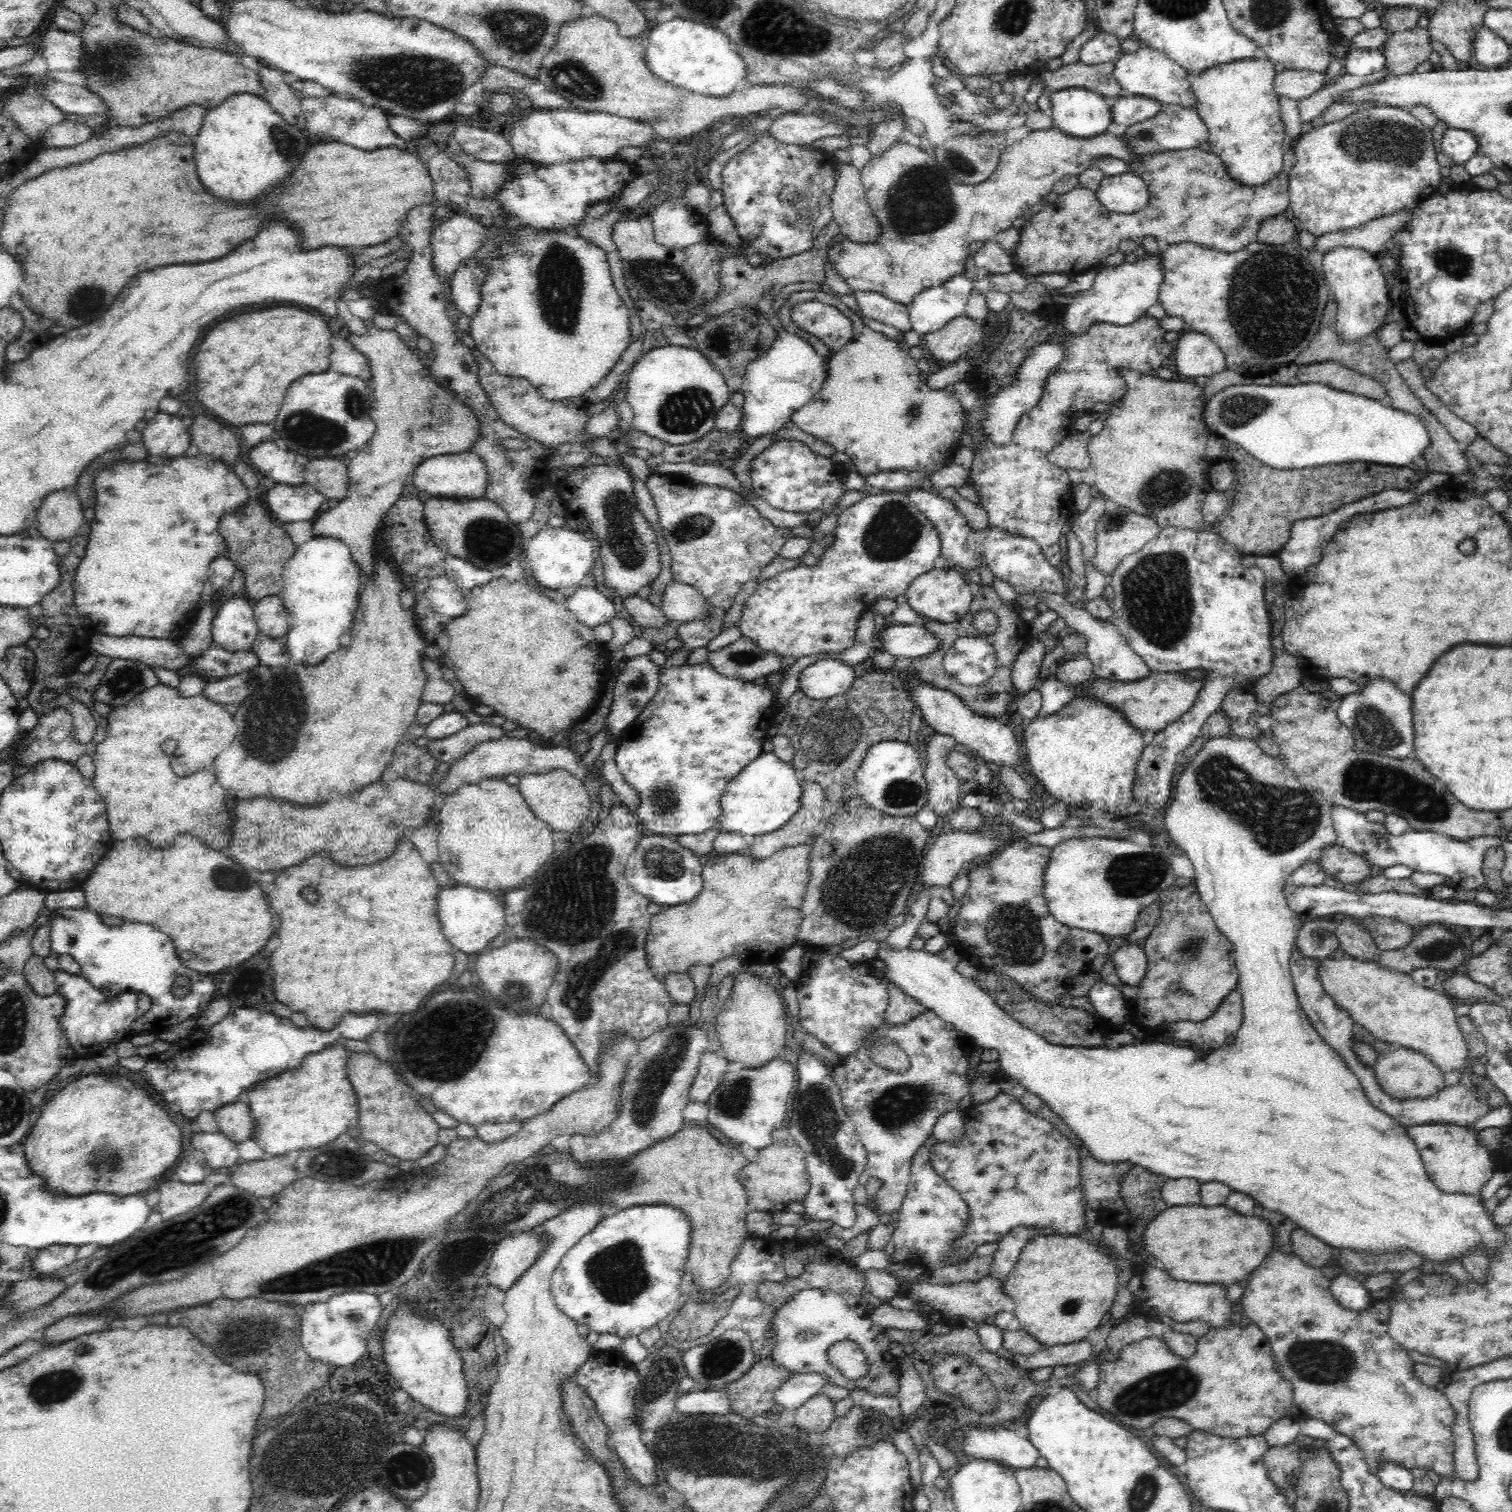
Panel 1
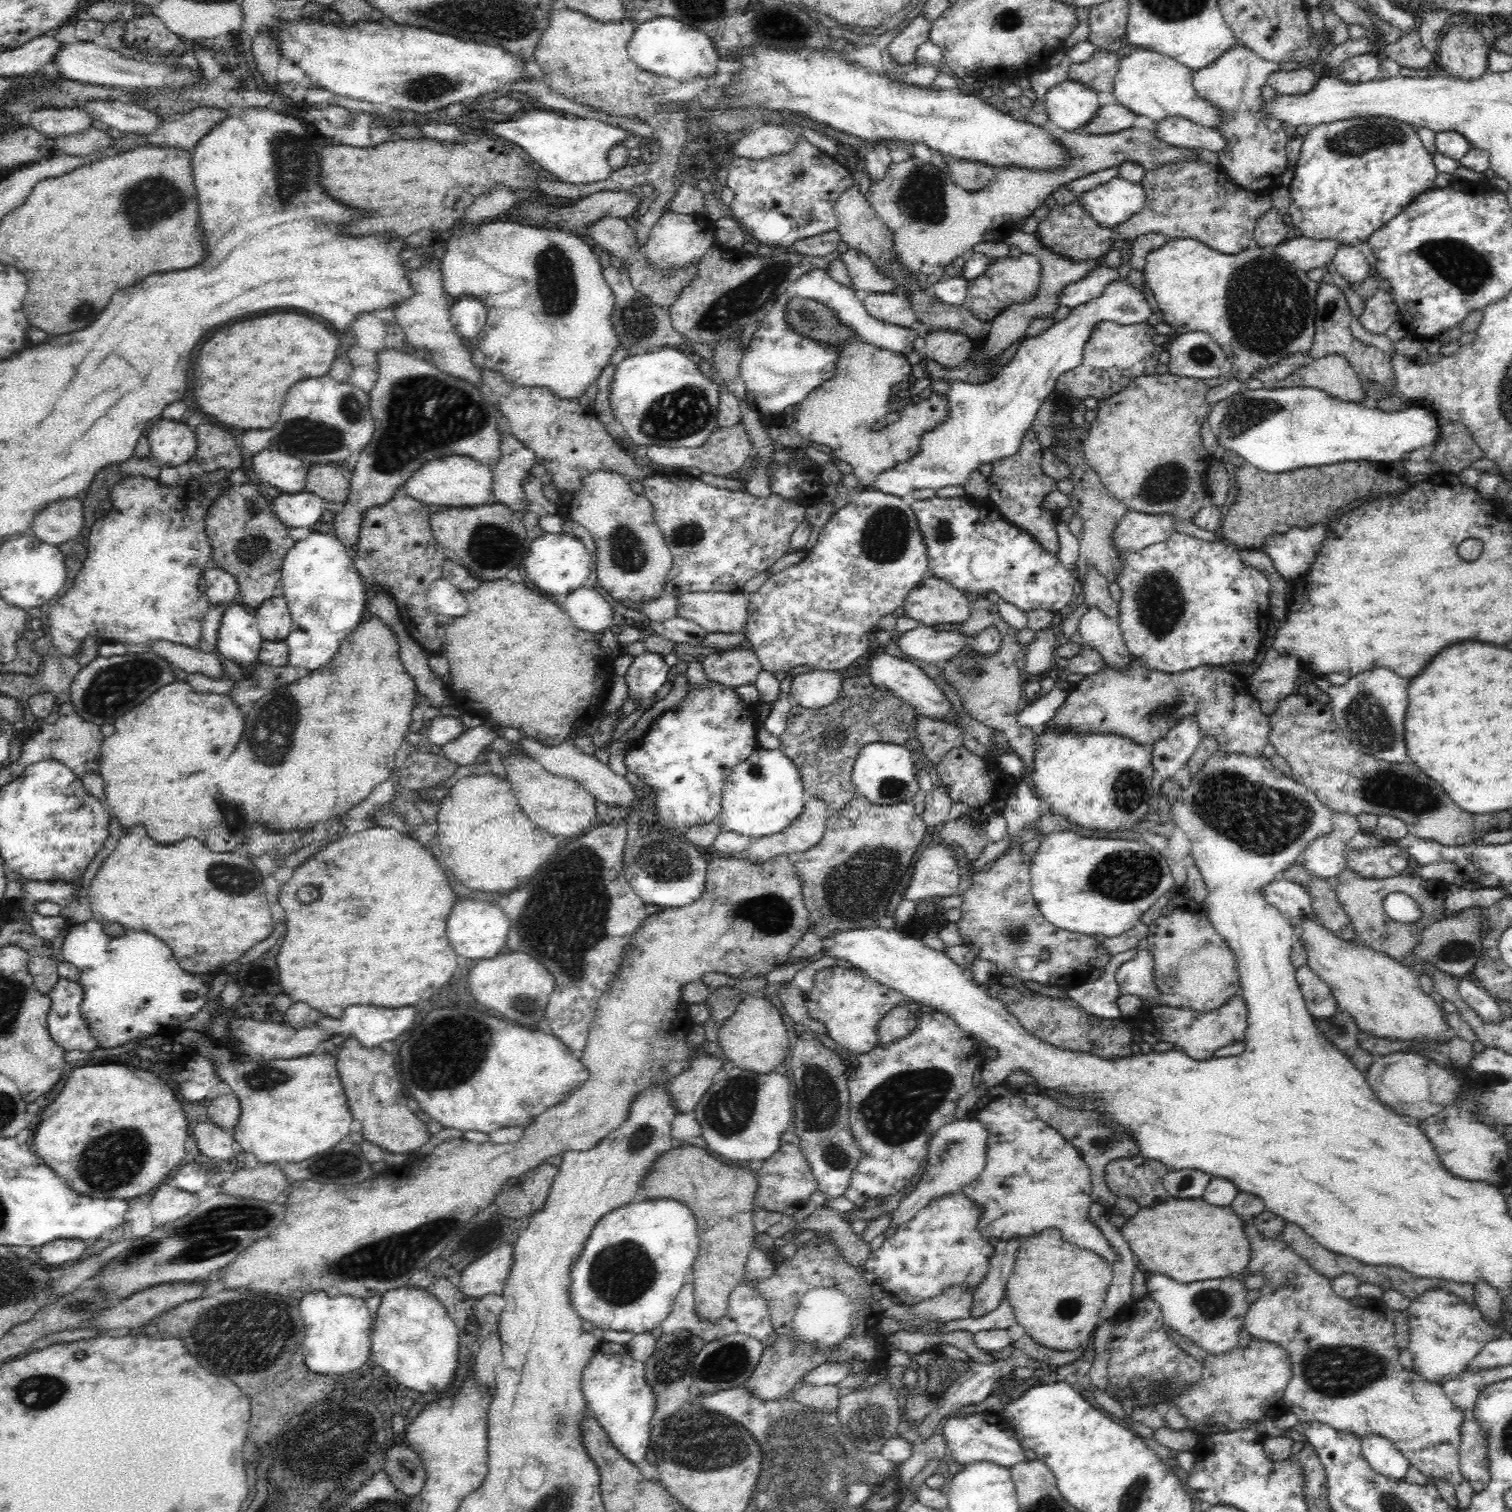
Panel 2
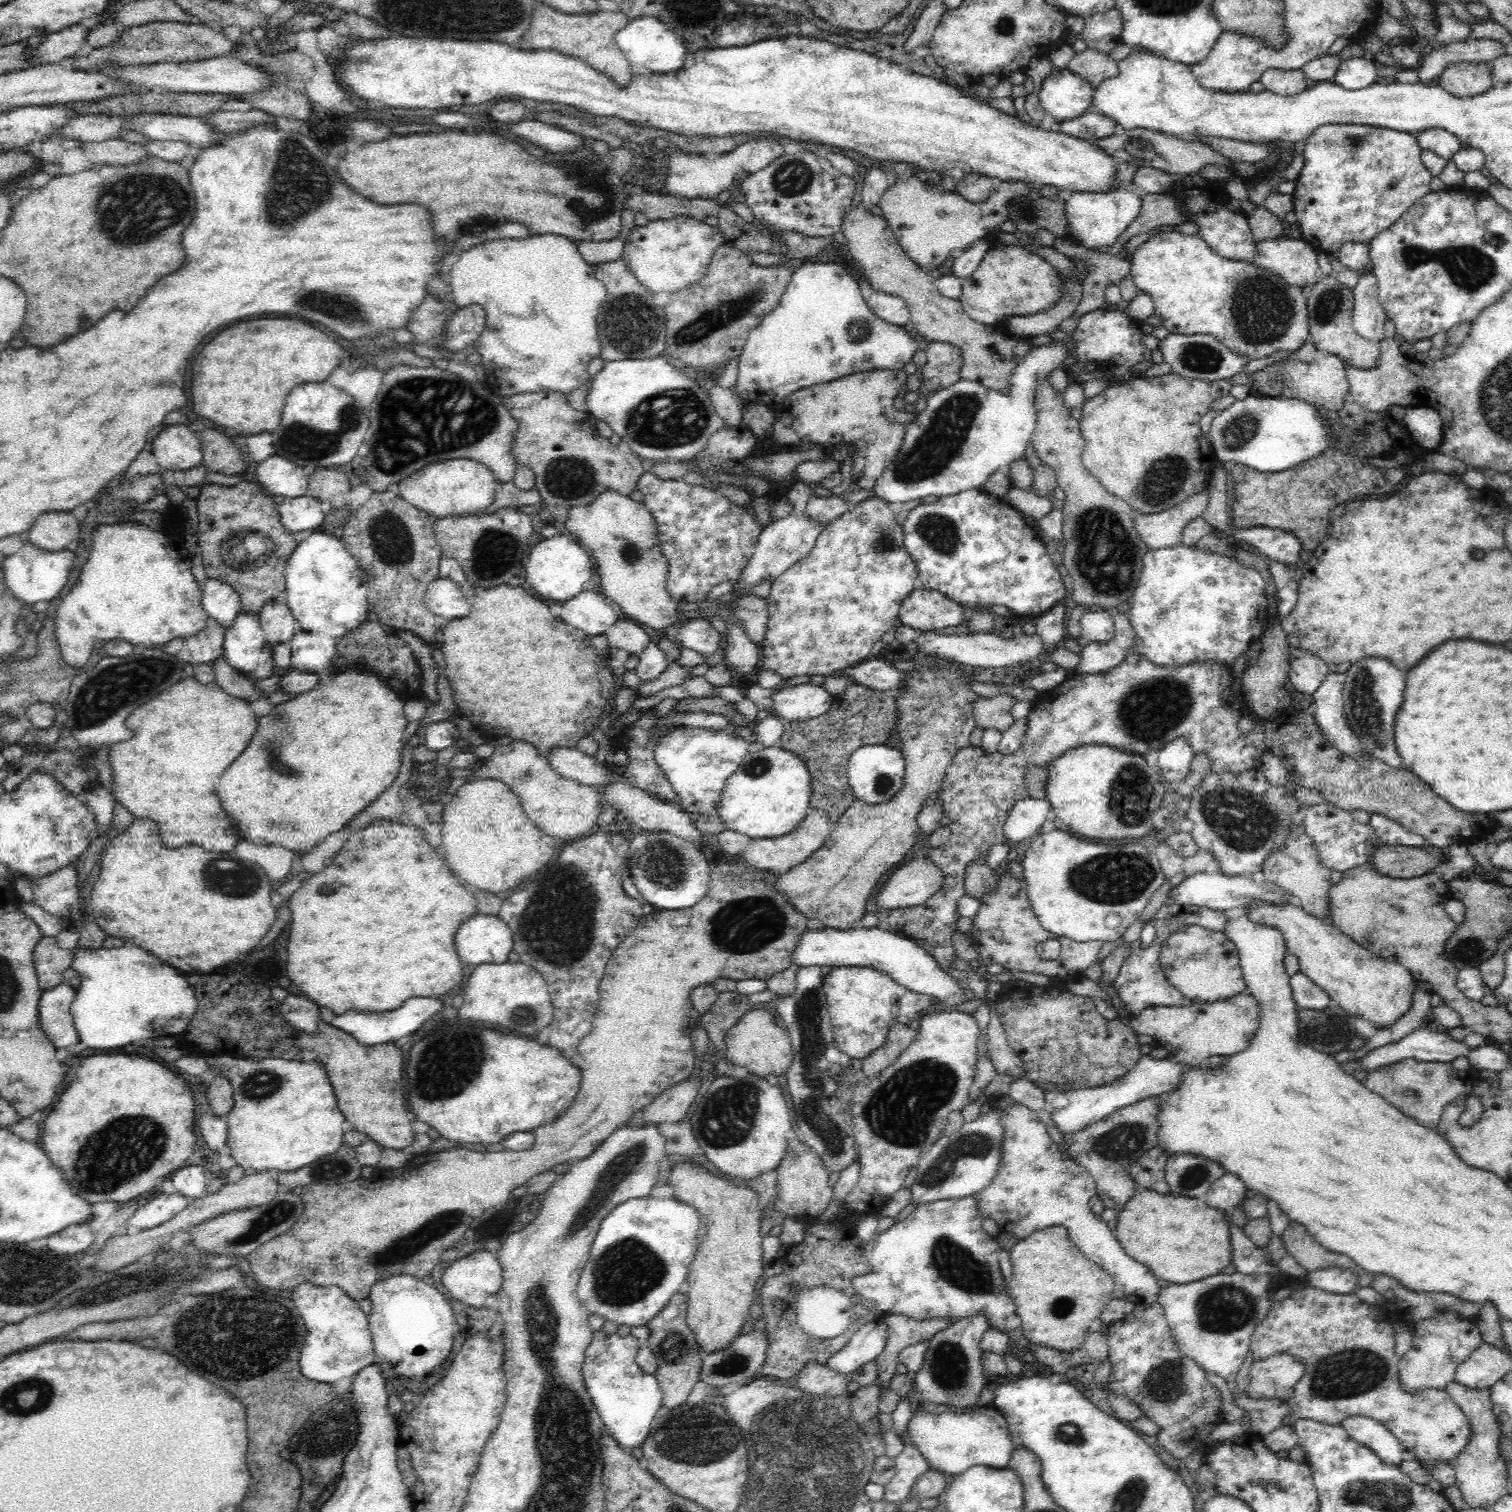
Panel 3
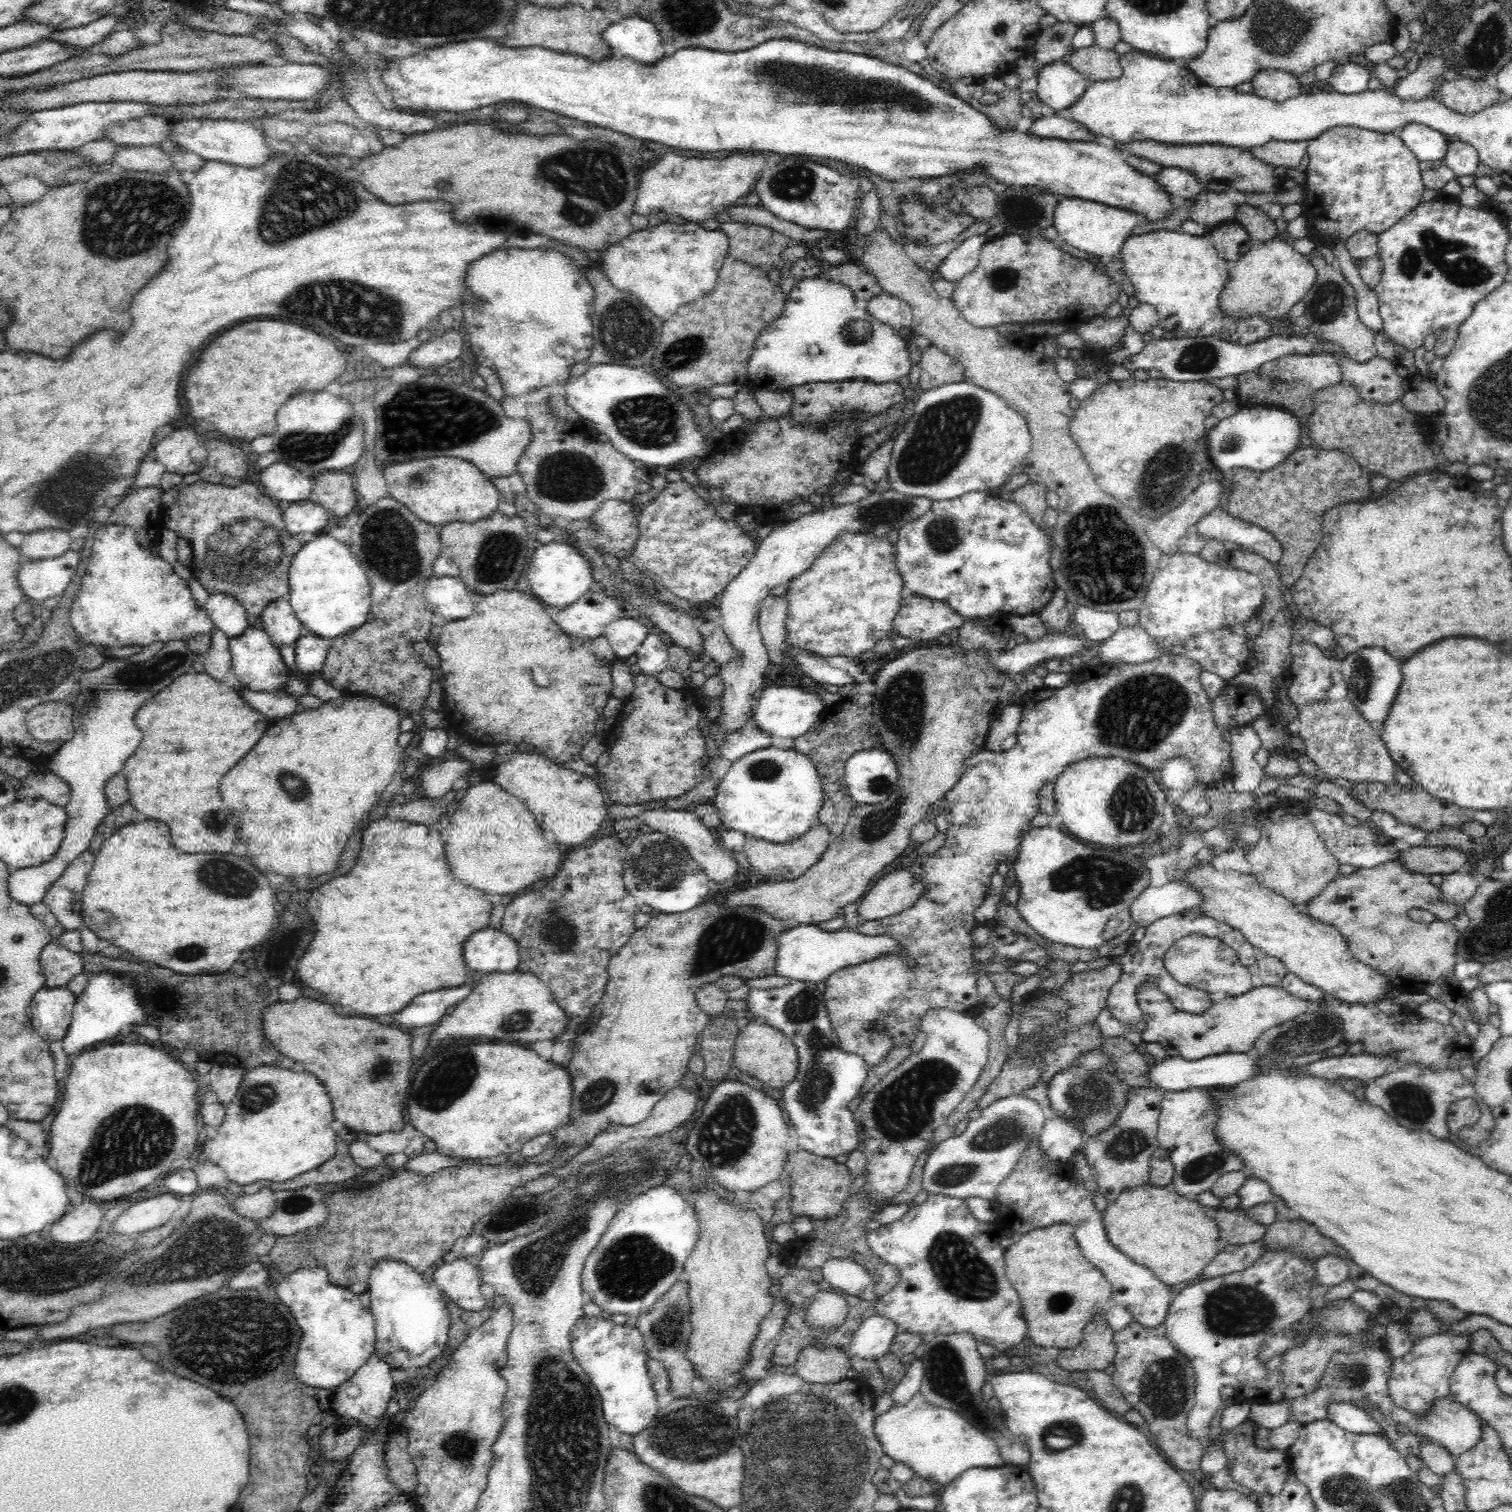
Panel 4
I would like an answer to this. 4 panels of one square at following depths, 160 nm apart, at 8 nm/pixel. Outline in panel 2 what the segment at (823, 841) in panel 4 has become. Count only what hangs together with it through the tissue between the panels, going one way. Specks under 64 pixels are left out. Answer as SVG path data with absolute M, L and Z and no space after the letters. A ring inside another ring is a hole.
M816 797L806 798L803 811L800 813L800 816L796 817L796 820L792 821L792 824L788 825L788 828L770 836L754 838L751 841L746 849L746 859L752 864L762 864L773 856L778 856L780 853L784 853L784 855L790 854L794 858L806 852L809 848L817 845L824 836L825 824L830 813L828 805L822 799Z

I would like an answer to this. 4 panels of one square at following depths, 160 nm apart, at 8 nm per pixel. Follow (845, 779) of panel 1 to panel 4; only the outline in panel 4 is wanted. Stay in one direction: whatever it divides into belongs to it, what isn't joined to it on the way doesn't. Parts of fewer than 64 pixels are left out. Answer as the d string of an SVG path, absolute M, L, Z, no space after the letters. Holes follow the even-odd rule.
M852 694L842 706L832 706L817 720L810 732L792 739L792 749L806 754L816 766L824 791L818 822L828 827L830 834L838 836L848 822L855 803L851 799L845 783L844 764L852 756L852 752L860 752L860 748L872 748L870 740L870 722L872 722L873 696L871 694Z

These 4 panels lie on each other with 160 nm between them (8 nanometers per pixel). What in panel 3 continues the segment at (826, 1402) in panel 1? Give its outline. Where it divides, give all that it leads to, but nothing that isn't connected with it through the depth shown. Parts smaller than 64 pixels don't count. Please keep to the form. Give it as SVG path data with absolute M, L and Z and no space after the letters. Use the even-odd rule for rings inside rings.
M815 1360L804 1364L793 1379L794 1386L800 1391L812 1395L826 1395L830 1398L845 1394L848 1382L846 1374L830 1370L827 1362L815 1362Z

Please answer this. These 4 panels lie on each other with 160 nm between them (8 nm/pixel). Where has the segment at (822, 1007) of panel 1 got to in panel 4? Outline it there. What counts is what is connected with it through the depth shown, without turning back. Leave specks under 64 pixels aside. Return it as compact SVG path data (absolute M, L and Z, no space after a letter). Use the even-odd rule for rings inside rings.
M1162 655L1153 661L1144 661L1140 664L1126 664L1117 661L1114 666L1108 668L1108 672L1104 676L1091 676L1087 680L1068 683L1065 687L1059 689L1048 689L1044 687L1034 692L1029 693L1021 701L1021 715L1018 727L1014 732L1016 737L1016 744L1007 751L989 751L984 748L977 752L974 756L965 760L965 768L963 773L959 776L957 783L945 794L944 807L942 811L946 820L949 822L949 827L945 833L946 838L944 844L937 849L932 855L922 857L922 859L912 862L908 867L910 873L918 878L922 883L922 894L919 900L904 912L900 912L896 916L890 916L882 920L866 921L864 924L859 924L857 932L864 933L865 936L888 936L897 941L900 945L899 952L886 952L884 955L879 955L876 960L870 963L863 963L854 967L844 968L834 972L830 978L825 981L824 1002L827 1010L827 1015L834 1033L838 1036L840 1042L840 1049L844 1052L850 1053L852 1056L860 1056L868 1067L880 1064L880 1061L888 1056L888 1053L893 1048L900 1048L900 1046L907 1046L911 1048L920 1029L922 1017L934 1008L954 1009L954 1011L963 1013L964 1015L974 1016L976 1011L982 1008L982 1002L978 996L977 991L977 972L975 969L975 961L973 960L973 950L975 941L973 940L973 933L976 927L981 926L975 918L977 909L983 904L984 900L989 896L990 881L992 876L997 871L998 866L1005 863L1011 863L1013 857L1016 855L1017 848L1020 844L1020 836L1031 829L1032 819L1040 813L1039 794L1042 785L1050 783L1052 785L1057 781L1057 776L1068 764L1072 764L1076 760L1087 759L1088 757L1120 757L1127 761L1132 761L1138 766L1142 766L1149 771L1160 769L1162 763L1173 759L1176 756L1184 757L1190 761L1190 764L1195 770L1197 782L1202 783L1207 787L1218 785L1222 781L1230 780L1230 772L1232 772L1232 762L1230 762L1230 746L1228 742L1222 740L1222 735L1216 729L1215 720L1210 714L1210 704L1208 704L1208 696L1202 690L1202 686L1198 684L1198 674L1200 674L1200 663L1188 659L1188 657L1178 655ZM913 960L914 967L910 967L908 962Z

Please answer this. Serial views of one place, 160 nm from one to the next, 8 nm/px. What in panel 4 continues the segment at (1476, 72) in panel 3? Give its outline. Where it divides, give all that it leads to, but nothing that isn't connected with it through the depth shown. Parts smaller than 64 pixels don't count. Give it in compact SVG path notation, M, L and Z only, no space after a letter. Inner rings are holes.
M1448 78L1438 94L1444 105L1460 115L1473 115L1492 104L1499 103L1500 92L1491 88L1485 80L1472 78Z

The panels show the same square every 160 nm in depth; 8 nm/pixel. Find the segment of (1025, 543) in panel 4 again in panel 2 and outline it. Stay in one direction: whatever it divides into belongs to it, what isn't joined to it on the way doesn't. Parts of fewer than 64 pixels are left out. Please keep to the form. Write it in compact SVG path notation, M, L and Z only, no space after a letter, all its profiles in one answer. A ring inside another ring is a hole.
M934 497L915 501L910 508L927 549L928 572L964 594L995 592L1024 612L1039 608L1065 612L1073 601L1078 588L1074 572L1066 569L1057 555L1044 551L1029 532L1004 519L988 498Z

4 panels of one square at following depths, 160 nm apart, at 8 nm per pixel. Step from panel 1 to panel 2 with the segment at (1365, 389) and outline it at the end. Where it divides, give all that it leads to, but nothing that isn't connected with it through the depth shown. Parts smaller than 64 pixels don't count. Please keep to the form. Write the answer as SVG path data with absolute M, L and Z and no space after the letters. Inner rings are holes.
M1326 355L1319 359L1311 359L1306 365L1293 371L1288 378L1266 387L1317 388L1336 399L1361 403L1364 401L1362 380L1342 355Z

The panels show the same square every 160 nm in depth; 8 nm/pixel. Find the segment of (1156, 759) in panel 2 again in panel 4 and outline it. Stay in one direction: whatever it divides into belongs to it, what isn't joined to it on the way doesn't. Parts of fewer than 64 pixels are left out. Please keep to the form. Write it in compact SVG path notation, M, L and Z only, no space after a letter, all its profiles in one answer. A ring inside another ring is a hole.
M1176 756L1162 763L1160 767L1162 784L1168 788L1168 794L1173 798L1173 805L1180 804L1181 796L1197 785L1197 776L1190 761Z

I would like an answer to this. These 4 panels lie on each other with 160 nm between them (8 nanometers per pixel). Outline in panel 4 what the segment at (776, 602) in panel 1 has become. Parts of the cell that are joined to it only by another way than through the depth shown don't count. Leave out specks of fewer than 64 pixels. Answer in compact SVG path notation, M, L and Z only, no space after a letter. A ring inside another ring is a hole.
M866 532L844 533L828 544L816 558L812 568L806 569L787 584L788 647L801 648L818 656L847 656L854 659L858 654L872 650L881 638L891 636L894 617L900 608L900 600L905 595L902 577L896 571L896 554L886 537L878 539Z

